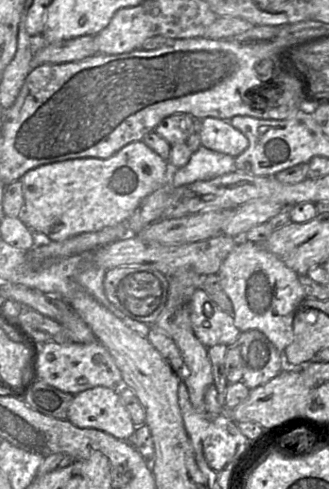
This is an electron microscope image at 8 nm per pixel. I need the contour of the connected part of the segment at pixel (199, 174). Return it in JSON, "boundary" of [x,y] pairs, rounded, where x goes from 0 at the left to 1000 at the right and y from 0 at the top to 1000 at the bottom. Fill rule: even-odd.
{"boundary":[[[611,297],[584,313],[574,331],[559,342],[520,344],[517,380],[541,384],[596,370],[629,370],[711,348],[717,348],[711,321],[644,309]]]}

